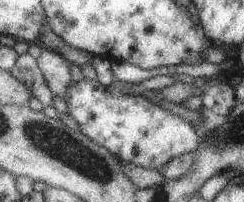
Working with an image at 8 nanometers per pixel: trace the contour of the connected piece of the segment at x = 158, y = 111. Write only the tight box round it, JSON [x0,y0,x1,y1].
[64,77,200,171]

